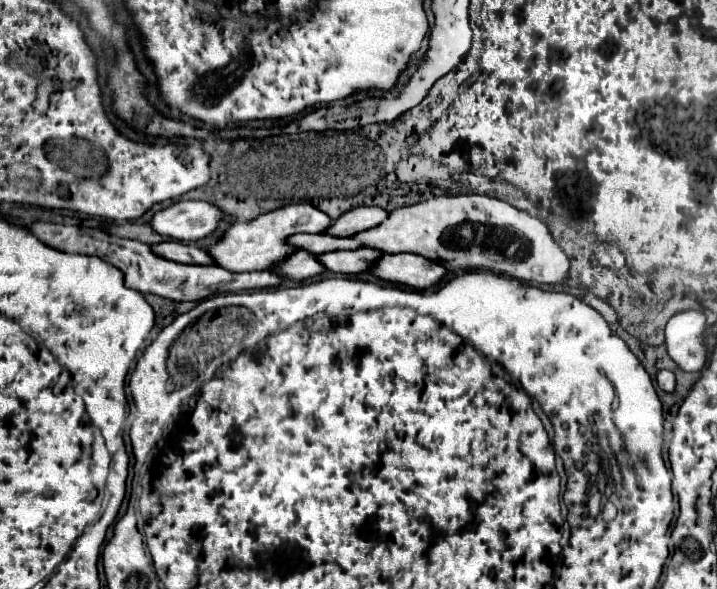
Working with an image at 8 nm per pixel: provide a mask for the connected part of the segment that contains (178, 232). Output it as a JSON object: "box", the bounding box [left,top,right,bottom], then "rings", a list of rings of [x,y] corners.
{"box":[150,202,222,240],"rings":[[[174,202],[168,208],[156,212],[150,220],[154,232],[174,240],[200,240],[216,230],[222,212],[206,202]]]}

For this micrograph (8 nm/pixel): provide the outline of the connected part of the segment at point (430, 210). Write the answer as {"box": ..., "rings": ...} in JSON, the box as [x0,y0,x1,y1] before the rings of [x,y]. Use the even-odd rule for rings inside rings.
{"box":[356,194,570,284],"rings":[[[480,194],[438,196],[428,202],[396,208],[388,214],[384,224],[378,224],[378,228],[358,232],[356,240],[360,240],[366,248],[386,254],[420,254],[448,270],[482,268],[538,284],[556,284],[566,280],[570,266],[566,254],[552,240],[548,226],[542,220],[510,206],[508,202]]]}

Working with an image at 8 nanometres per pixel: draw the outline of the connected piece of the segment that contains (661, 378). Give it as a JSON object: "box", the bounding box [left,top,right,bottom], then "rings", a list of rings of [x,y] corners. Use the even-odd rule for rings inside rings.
{"box":[656,370,676,392],"rings":[[[658,370],[656,380],[658,380],[658,386],[660,386],[664,392],[672,392],[672,390],[674,390],[674,386],[676,386],[674,374],[672,374],[670,370]]]}

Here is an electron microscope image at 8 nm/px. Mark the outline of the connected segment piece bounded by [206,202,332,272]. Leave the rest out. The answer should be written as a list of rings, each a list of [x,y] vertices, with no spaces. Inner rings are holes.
[[[296,202],[296,204],[288,204],[282,206],[274,212],[262,214],[250,222],[234,222],[226,228],[226,232],[222,234],[222,238],[218,242],[214,242],[212,246],[206,248],[206,252],[212,256],[214,264],[230,270],[230,272],[248,272],[248,270],[268,270],[270,266],[274,266],[276,262],[284,260],[286,256],[290,256],[294,252],[294,248],[290,244],[286,244],[286,238],[290,234],[298,234],[298,232],[324,232],[328,226],[332,224],[332,220],[318,210],[312,204],[304,204],[304,202]]]

